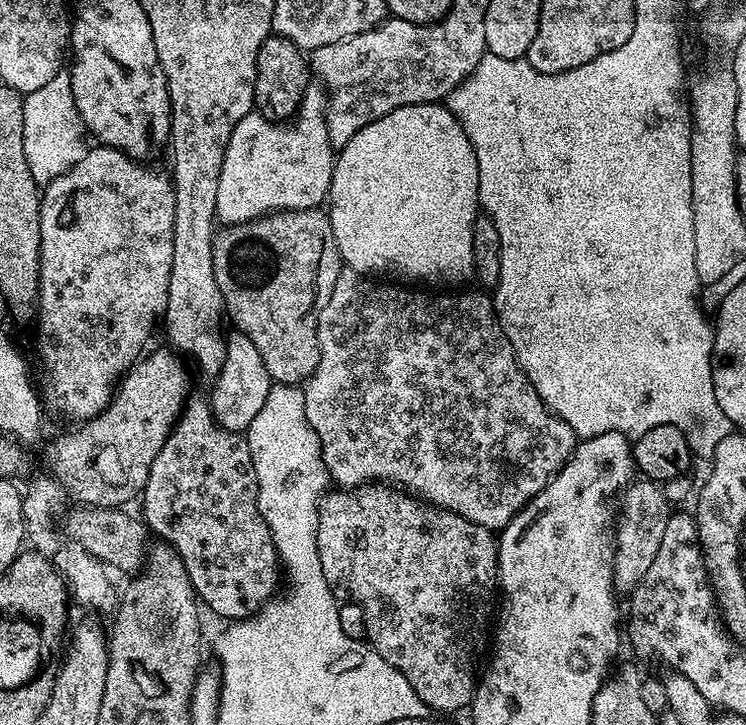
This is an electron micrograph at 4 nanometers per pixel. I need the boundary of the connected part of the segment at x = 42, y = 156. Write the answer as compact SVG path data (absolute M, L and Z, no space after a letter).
M71 71L57 72L50 82L46 82L46 86L42 86L42 90L29 92L23 99L22 144L30 173L43 186L82 162L86 151L86 129L78 114L78 106L74 106Z

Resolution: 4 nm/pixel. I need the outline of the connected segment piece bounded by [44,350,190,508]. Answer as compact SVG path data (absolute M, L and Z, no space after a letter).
M149 351L137 360L124 373L105 412L81 423L77 432L68 432L45 446L47 471L77 505L124 508L143 493L150 466L190 399L189 365L175 351L167 351Z

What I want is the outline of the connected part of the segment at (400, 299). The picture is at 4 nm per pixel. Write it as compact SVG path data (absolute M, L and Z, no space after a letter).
M347 266L341 267L340 273L338 274L338 282L334 282L334 294L330 294L330 302L326 302L326 306L322 306L322 310L318 314L318 346L320 347L320 357L318 358L318 366L314 370L314 374L303 385L303 390L304 401L306 402L306 418L310 422L310 426L314 426L314 430L320 439L322 454L324 455L324 461L328 467L328 475L331 483L339 486L341 489L347 490L349 488L361 488L363 484L383 482L389 486L395 486L397 489L403 490L409 494L415 494L421 501L427 502L429 505L435 506L437 509L445 512L458 514L478 526L493 530L502 530L537 494L539 494L539 492L541 492L546 486L546 482L550 482L550 478L556 475L560 467L572 457L572 452L576 448L578 438L574 434L574 430L570 430L570 426L566 426L566 422L562 422L562 418L558 418L544 405L542 398L534 390L530 378L526 378L526 374L521 370L520 364L516 361L512 343L506 338L506 334L500 325L500 320L496 316L494 300L489 293L487 296L484 292L460 292L464 290L420 290L424 292L411 292L408 288L395 288L392 284L395 283L381 282L379 279L369 278L365 273L356 272L354 269Z

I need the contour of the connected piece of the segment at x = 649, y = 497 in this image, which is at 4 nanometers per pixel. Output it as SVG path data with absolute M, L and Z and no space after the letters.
M647 478L637 479L623 493L624 505L618 508L618 523L614 528L614 555L612 558L612 583L620 594L630 594L642 582L642 574L650 570L650 562L658 555L658 545L666 531L670 515L668 500L659 483Z

